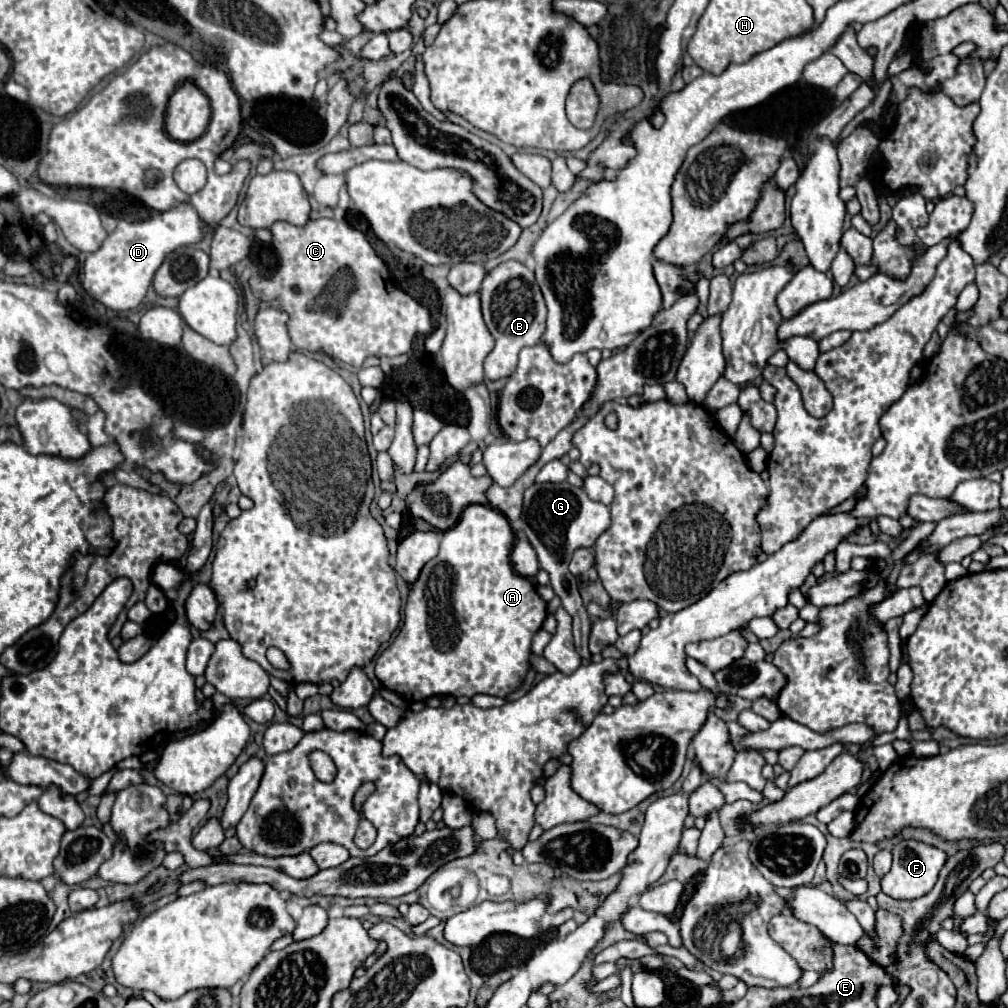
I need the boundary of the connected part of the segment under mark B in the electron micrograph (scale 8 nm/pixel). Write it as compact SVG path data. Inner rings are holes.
M506 261L498 267L490 269L480 287L482 315L488 331L496 339L496 347L484 359L486 379L502 379L510 377L518 363L518 353L524 347L534 347L540 343L546 331L546 305L536 283L534 271L530 271L520 261Z

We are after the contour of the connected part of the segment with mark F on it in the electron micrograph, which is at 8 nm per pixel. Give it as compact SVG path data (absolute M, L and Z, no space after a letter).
M900 841L892 853L894 853L894 863L888 875L882 879L882 891L892 899L904 899L904 901L920 899L920 895L926 895L934 887L940 869L948 859L944 851L936 847L928 847L918 841Z

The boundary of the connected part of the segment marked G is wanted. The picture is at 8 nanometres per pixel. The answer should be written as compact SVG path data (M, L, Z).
M534 483L524 493L524 511L522 511L522 531L530 539L540 567L550 575L550 585L554 593L562 599L562 607L572 615L572 631L576 651L582 659L592 661L588 651L590 619L580 597L578 579L568 571L570 557L580 547L592 547L596 539L610 527L610 511L606 505L588 499L584 489L572 487L570 483Z

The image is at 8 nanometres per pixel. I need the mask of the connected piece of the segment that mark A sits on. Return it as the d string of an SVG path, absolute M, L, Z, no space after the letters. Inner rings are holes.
M468 505L456 527L444 531L440 553L424 565L418 581L410 589L404 627L394 643L376 659L376 677L386 689L414 703L426 701L432 695L474 697L476 693L486 693L506 697L522 685L530 669L532 637L542 627L548 613L544 599L536 593L532 583L512 569L510 547L514 539L516 535L508 519L488 505ZM448 601L456 625L448 625Z

